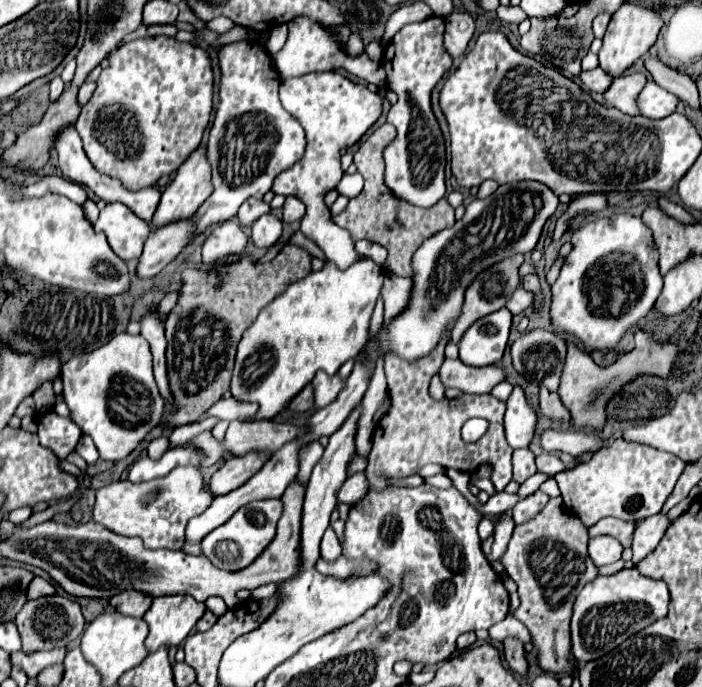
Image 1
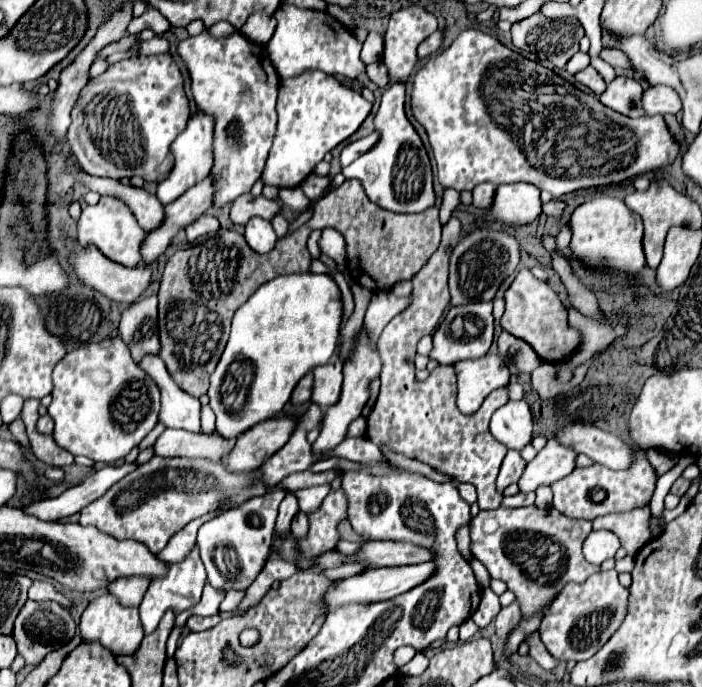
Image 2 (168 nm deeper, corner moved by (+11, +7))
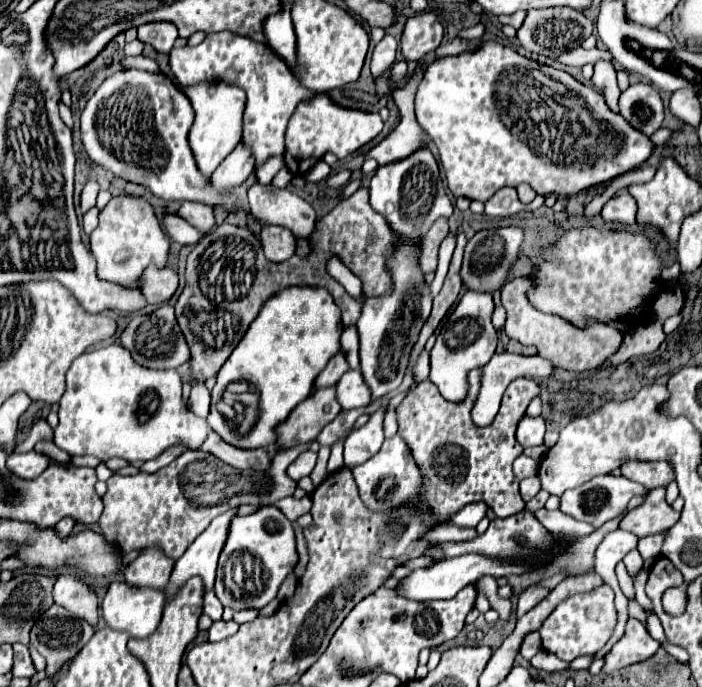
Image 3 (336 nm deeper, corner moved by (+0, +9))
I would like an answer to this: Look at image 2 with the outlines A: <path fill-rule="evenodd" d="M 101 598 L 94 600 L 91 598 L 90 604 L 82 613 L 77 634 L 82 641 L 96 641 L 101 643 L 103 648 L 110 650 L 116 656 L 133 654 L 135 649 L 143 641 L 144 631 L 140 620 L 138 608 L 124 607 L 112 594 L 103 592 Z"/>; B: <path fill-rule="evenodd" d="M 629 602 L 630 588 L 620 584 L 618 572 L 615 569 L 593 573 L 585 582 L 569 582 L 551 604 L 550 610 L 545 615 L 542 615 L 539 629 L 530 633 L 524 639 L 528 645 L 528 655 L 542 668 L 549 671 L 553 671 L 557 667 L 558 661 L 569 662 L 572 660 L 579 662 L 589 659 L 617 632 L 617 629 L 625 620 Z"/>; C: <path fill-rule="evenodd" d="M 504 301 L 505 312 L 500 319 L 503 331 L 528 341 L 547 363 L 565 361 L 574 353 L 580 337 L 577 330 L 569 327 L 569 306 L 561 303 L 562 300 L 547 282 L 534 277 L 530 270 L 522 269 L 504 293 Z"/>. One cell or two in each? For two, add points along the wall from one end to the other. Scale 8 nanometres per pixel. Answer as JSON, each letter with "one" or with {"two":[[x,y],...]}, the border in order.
{"A":"one","B":{"two":[[538,630],[544,647],[557,661]]},"C":"one"}

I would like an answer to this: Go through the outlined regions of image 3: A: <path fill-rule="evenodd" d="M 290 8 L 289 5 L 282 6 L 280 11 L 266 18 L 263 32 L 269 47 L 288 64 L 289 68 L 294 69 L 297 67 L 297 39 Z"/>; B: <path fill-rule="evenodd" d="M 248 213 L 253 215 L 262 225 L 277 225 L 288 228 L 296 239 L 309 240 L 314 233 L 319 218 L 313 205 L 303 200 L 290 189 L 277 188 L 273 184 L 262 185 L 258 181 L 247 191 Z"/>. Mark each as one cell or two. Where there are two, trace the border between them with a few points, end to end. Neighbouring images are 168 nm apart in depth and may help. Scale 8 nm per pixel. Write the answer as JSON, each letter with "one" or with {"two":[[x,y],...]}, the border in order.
{"A":"one","B":"one"}

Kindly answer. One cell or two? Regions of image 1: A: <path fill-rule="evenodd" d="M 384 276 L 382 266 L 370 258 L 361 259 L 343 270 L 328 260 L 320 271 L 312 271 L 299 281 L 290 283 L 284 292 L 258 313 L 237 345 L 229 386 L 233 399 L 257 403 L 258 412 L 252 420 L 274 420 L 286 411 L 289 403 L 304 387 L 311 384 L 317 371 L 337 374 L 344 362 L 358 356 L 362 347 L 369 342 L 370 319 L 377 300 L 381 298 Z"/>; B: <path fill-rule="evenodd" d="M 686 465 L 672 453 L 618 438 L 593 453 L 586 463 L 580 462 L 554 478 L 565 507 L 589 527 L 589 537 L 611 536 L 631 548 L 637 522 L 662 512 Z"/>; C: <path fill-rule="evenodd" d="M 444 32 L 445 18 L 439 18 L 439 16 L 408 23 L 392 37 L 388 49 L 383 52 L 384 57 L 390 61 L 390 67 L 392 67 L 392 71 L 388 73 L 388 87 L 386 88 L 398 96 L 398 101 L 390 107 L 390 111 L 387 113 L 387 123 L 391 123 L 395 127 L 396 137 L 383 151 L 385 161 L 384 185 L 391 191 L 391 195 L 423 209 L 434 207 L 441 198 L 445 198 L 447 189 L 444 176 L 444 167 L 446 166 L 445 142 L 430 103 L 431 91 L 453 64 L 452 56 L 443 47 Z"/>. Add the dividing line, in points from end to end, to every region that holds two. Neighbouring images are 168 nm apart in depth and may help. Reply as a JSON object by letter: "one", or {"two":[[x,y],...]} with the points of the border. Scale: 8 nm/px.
{"A":"one","B":{"two":[[636,522],[606,516],[600,518],[589,527]]},"C":"one"}

